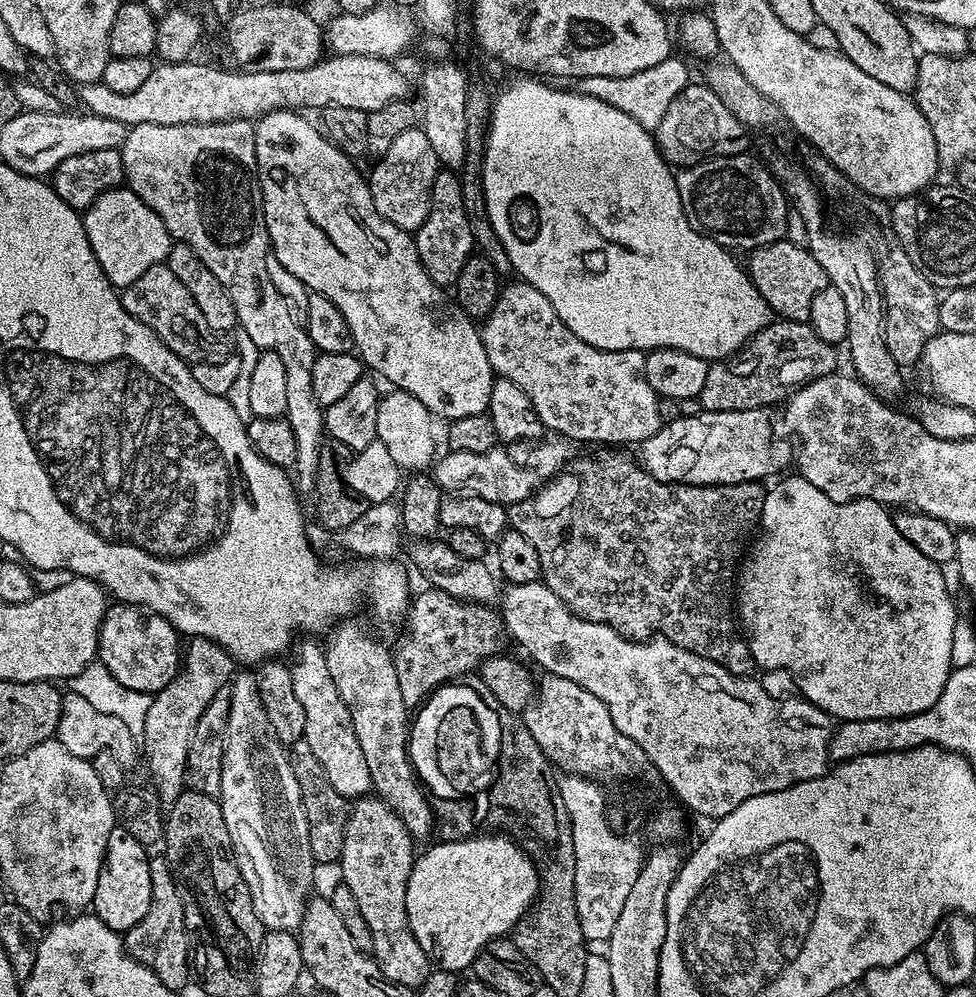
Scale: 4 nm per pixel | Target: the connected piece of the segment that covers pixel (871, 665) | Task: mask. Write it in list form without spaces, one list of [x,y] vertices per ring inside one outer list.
[[[799,474],[782,479],[777,479],[777,484],[764,493],[759,535],[755,537],[756,545],[753,546],[752,553],[750,548],[738,568],[738,620],[746,633],[753,665],[757,669],[786,670],[803,699],[840,722],[891,720],[894,717],[908,717],[925,712],[941,697],[953,669],[951,654],[958,615],[952,596],[948,593],[948,584],[940,573],[943,572],[941,565],[926,558],[926,554],[922,554],[917,547],[910,546],[910,542],[906,542],[906,538],[898,534],[892,521],[893,513],[885,505],[873,500],[834,502],[834,498],[826,498],[826,494],[818,490],[818,486],[806,482],[806,478]]]

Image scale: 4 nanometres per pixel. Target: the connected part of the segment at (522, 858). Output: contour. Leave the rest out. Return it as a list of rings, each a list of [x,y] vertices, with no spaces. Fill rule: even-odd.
[[[475,834],[464,840],[445,840],[437,842],[433,848],[428,848],[424,853],[415,857],[410,874],[410,882],[406,886],[406,918],[410,922],[410,930],[414,930],[414,938],[418,938],[418,946],[426,950],[428,959],[432,961],[437,969],[442,971],[463,973],[462,970],[471,969],[474,958],[492,940],[507,937],[513,931],[516,924],[525,916],[525,913],[536,903],[537,897],[541,895],[541,873],[538,871],[533,859],[527,855],[517,844],[516,840],[508,834],[494,834],[498,836],[484,836]]]

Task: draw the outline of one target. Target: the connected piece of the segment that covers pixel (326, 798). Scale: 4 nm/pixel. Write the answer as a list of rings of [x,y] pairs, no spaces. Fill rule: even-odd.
[[[303,738],[290,745],[290,759],[294,778],[298,778],[298,790],[302,794],[302,806],[306,810],[306,822],[310,826],[310,850],[317,865],[335,865],[342,854],[342,842],[346,834],[346,822],[350,811],[349,797],[338,794],[334,786],[330,786],[330,778],[326,778],[326,770],[322,770],[322,762],[318,762],[314,750],[310,750],[310,742]]]

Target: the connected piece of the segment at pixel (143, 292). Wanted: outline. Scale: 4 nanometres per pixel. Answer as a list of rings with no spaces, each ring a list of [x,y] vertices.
[[[167,263],[150,266],[150,270],[146,270],[146,274],[138,278],[138,282],[120,292],[120,301],[130,315],[138,318],[138,322],[154,330],[154,334],[158,334],[158,338],[162,338],[166,346],[177,350],[183,349],[184,343],[192,348],[203,346],[206,329],[202,314],[198,306],[194,306],[190,290],[186,290],[186,286],[182,286],[178,278],[174,278],[174,270],[170,270]]]

